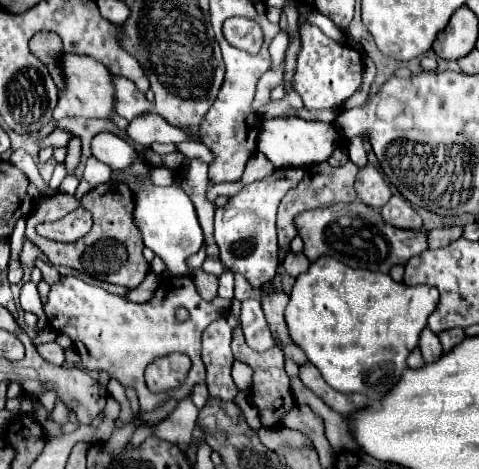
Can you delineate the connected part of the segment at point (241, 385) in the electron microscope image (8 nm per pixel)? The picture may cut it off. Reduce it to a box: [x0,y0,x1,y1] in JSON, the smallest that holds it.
[231,361,252,391]

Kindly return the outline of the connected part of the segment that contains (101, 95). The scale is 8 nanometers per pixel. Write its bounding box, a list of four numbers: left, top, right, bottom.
[54,53,114,119]

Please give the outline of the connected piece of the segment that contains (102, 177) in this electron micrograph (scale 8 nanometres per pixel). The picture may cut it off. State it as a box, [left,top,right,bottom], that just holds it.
[84,157,110,187]

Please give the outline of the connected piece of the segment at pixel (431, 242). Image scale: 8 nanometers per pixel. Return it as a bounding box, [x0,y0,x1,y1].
[428,227,462,249]

